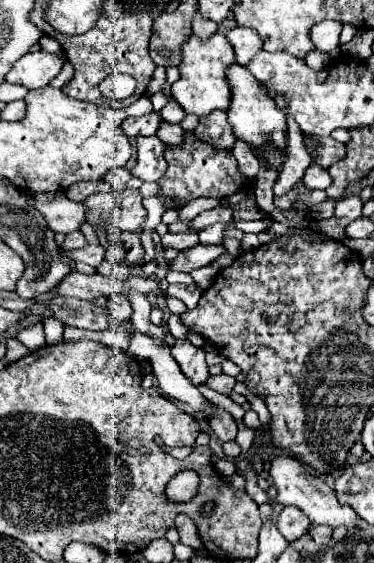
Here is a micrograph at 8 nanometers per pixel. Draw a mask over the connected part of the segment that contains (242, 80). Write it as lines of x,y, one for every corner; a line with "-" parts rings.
231,64
227,68
227,82
229,82
229,90
231,90
231,104
227,110
227,120
229,120
235,136
249,140
255,148
263,144
265,136
269,136
281,150
285,150
285,132
287,132
285,112
275,104
275,100
267,94
267,90
263,86
259,86
255,76
247,68
243,68
239,64

